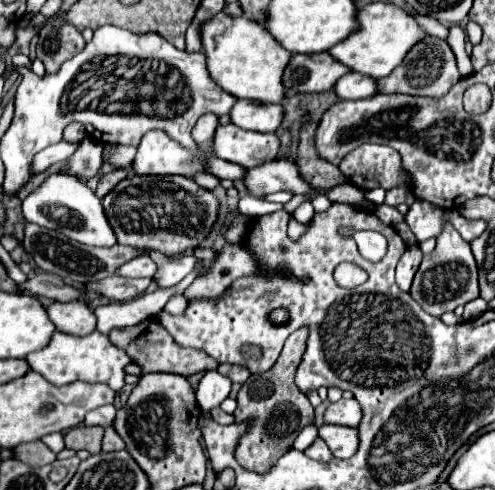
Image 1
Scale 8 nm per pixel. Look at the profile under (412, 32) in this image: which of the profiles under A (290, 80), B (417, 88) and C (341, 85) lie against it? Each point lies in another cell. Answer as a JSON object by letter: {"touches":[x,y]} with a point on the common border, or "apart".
{"A":{"touches":[337,61]},"B":{"touches":[403,59]},"C":{"touches":[363,75]}}

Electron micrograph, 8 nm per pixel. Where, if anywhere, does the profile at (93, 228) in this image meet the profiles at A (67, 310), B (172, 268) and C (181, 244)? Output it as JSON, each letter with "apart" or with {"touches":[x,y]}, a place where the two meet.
{"A":"apart","B":"apart","C":{"touches":[108,221]}}

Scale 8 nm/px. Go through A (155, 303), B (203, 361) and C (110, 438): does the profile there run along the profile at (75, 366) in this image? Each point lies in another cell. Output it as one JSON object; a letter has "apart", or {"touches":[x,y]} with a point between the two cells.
{"A":{"touches":[101,333]},"B":{"touches":[120,347]},"C":"apart"}

